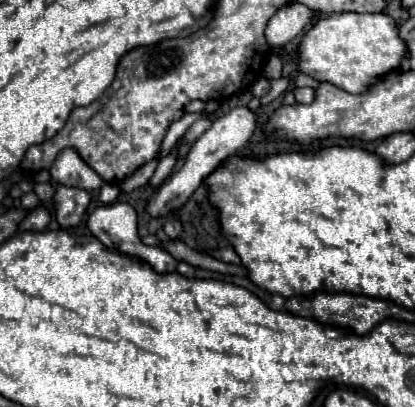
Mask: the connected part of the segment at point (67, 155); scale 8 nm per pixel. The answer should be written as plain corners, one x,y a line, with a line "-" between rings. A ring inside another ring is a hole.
71,148
61,150
59,156
55,158
55,162
53,162
53,180
57,184
71,186
71,188
83,188
87,192
97,190
103,184
101,176
95,170
91,170
79,158
79,154

